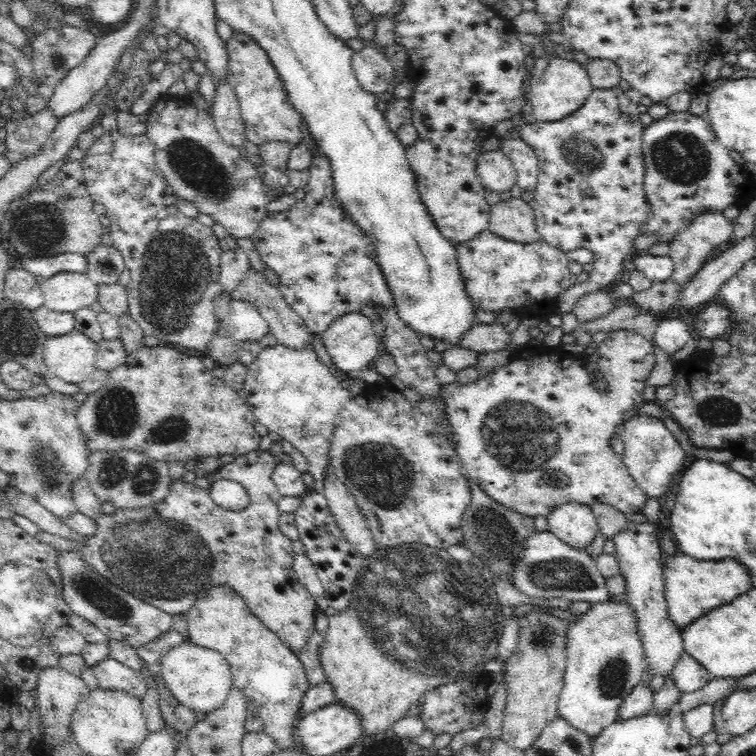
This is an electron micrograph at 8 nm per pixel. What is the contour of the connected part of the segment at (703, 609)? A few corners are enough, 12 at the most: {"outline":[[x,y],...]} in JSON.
{"outline":[[665,556],[669,617],[680,630],[754,587],[735,558]]}

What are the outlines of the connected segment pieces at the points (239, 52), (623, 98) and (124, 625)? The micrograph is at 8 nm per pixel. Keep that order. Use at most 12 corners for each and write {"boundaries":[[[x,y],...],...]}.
{"boundaries":[[[233,29],[226,79],[246,140],[302,143],[268,53]],[[593,89],[518,124],[539,160],[540,239],[593,269],[559,313],[612,286],[648,220],[639,105]],[[80,551],[58,552],[71,613],[137,649],[171,614],[112,584]]]}

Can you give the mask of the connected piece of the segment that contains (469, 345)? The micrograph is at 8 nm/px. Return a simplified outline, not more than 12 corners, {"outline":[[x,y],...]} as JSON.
{"outline":[[473,323],[453,346],[487,353],[502,350],[504,325]]}

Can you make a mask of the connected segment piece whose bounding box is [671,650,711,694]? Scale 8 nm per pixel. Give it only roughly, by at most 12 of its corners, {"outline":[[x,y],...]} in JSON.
{"outline":[[684,650],[671,675],[680,694],[704,688],[711,676]]}

